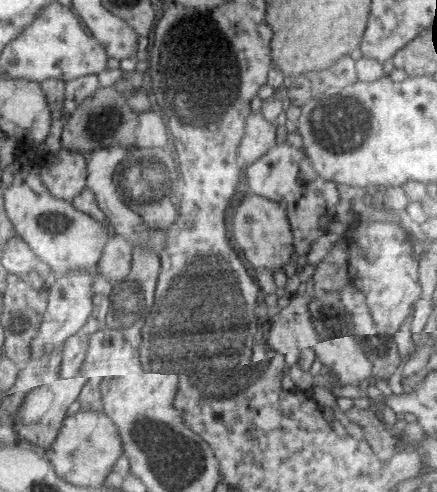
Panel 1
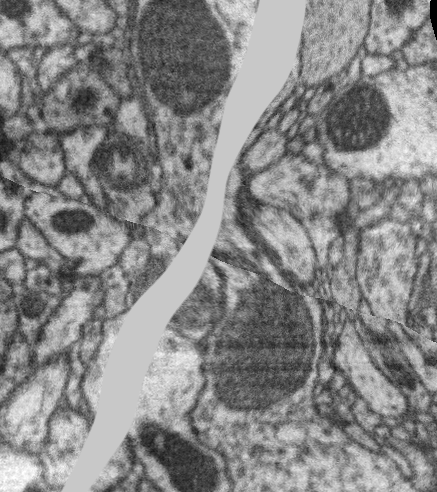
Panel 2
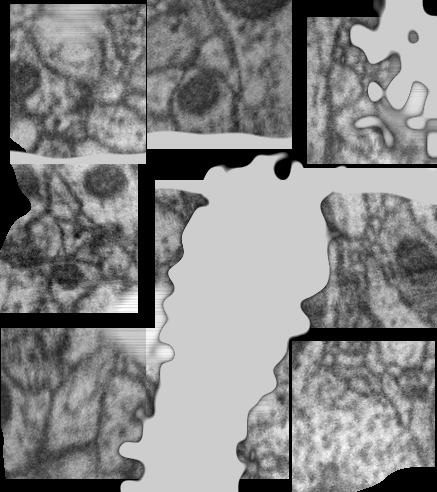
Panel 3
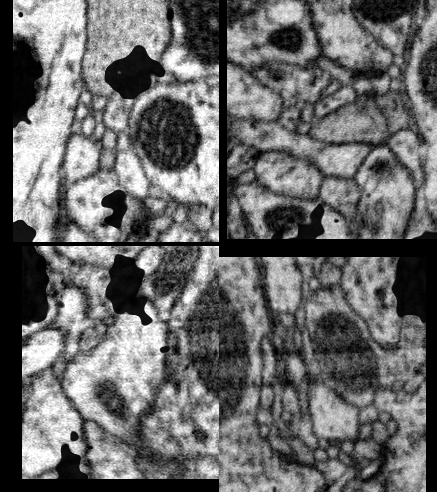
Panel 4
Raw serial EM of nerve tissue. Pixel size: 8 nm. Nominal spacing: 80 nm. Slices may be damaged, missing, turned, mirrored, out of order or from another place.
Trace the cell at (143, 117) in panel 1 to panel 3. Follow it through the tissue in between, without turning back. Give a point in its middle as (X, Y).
(212, 52)

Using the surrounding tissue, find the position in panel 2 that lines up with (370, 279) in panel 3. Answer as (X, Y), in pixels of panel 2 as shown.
(347, 343)

